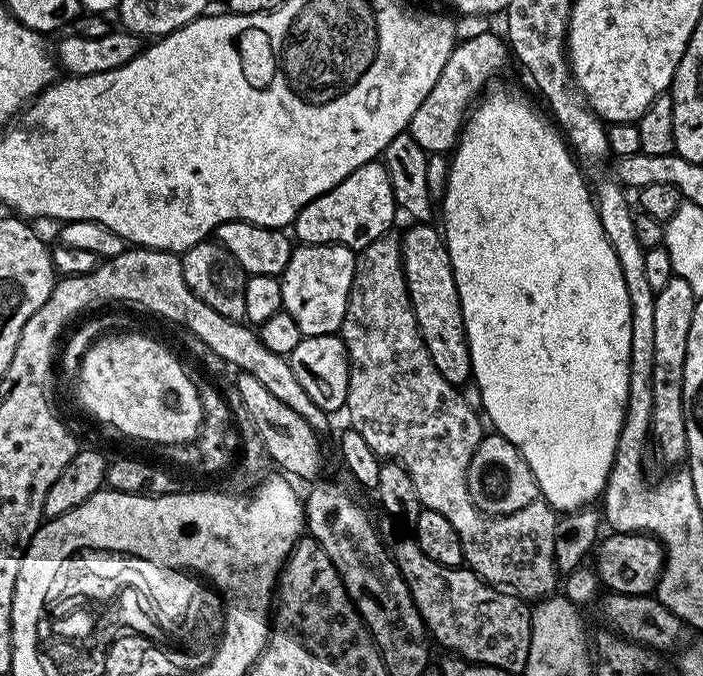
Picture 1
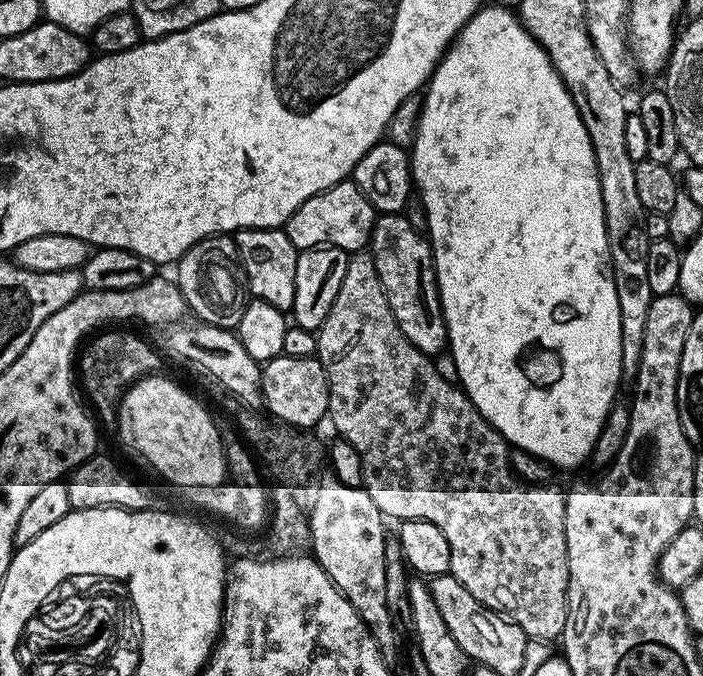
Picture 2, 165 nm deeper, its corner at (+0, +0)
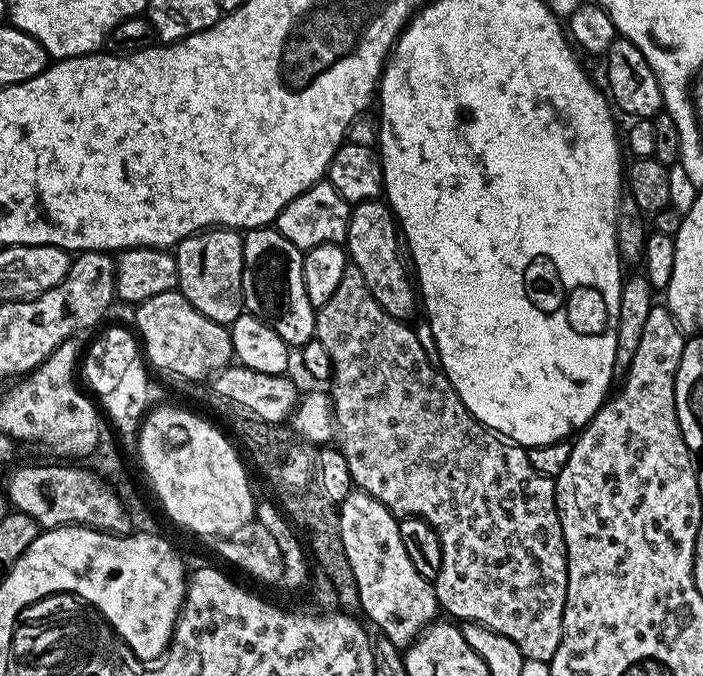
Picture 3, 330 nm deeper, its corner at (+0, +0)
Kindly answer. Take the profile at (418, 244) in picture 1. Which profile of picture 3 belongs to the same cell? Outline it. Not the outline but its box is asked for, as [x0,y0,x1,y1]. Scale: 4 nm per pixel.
[346,198,418,321]

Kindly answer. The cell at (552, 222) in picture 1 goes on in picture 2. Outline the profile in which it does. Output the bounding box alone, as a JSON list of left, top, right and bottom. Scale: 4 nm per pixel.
[410,6,622,467]

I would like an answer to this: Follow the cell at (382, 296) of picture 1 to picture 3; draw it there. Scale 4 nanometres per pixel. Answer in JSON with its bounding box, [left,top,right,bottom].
[314,262,568,660]

